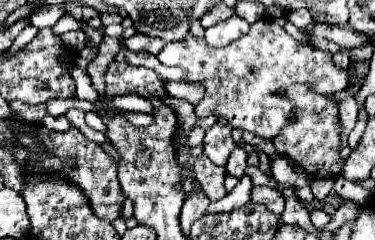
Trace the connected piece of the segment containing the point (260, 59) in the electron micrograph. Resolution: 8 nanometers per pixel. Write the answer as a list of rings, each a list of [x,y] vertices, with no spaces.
[[[268,17],[252,23],[244,37],[222,49],[204,45],[204,37],[198,39],[188,33],[184,41],[166,43],[158,59],[164,65],[186,69],[186,81],[204,83],[206,95],[196,107],[196,117],[224,117],[230,127],[240,127],[268,141],[294,119],[294,103],[282,95],[288,85],[308,83],[322,95],[344,91],[348,87],[348,73],[332,61],[332,53],[300,45]]]

